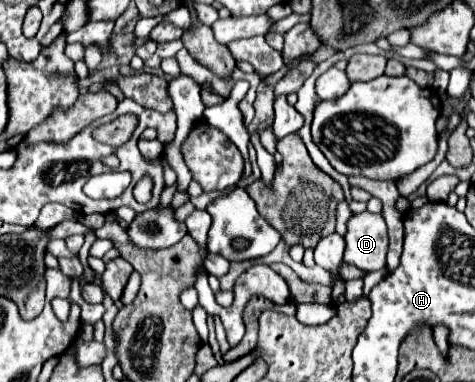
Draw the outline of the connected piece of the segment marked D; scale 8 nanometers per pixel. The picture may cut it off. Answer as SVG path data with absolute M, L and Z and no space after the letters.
M353 214L347 222L343 262L353 264L365 272L381 270L387 264L387 242L387 226L381 214Z

